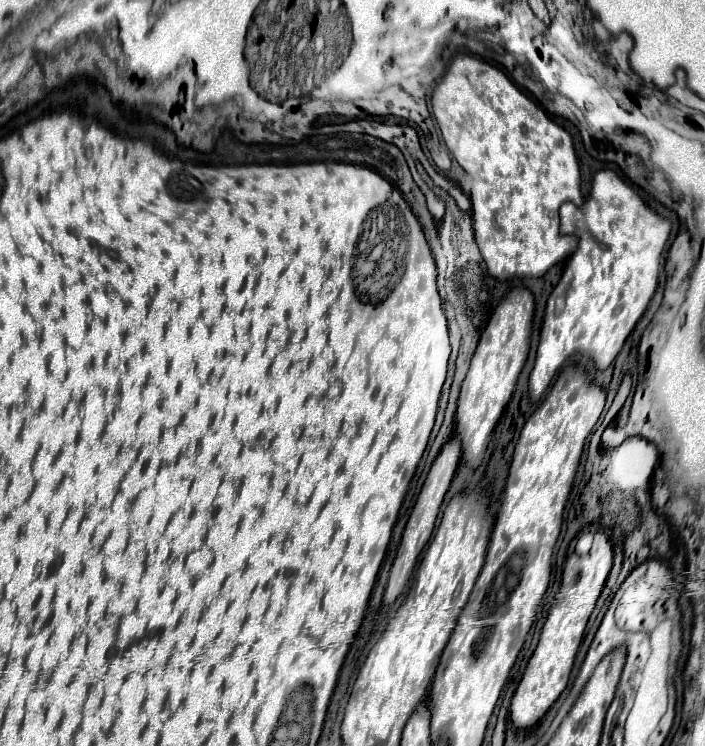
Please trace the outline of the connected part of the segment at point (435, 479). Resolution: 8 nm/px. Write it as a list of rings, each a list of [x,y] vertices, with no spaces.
[[[454,436],[442,446],[440,454],[436,456],[436,460],[432,462],[432,468],[422,484],[422,490],[418,494],[418,500],[414,504],[414,510],[408,518],[408,524],[404,528],[404,534],[402,534],[402,542],[400,542],[400,548],[398,548],[398,556],[394,560],[394,566],[390,570],[390,580],[388,580],[388,588],[386,588],[386,594],[384,594],[384,604],[382,604],[382,612],[386,612],[390,608],[390,604],[398,598],[398,594],[402,592],[402,588],[406,586],[412,570],[414,570],[414,564],[422,552],[422,548],[426,546],[426,542],[430,540],[430,534],[434,530],[434,522],[436,522],[436,514],[438,514],[438,508],[444,500],[444,494],[448,492],[448,486],[452,482],[452,476],[456,472],[456,466],[460,462],[460,456],[462,452],[458,452],[458,440],[454,440]]]

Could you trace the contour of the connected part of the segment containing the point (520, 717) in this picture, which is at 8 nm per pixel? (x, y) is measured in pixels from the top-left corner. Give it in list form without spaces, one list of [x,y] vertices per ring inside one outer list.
[[[602,530],[594,534],[594,542],[588,554],[578,556],[570,554],[564,564],[562,574],[562,586],[556,594],[556,602],[550,608],[550,614],[546,618],[546,624],[542,628],[538,646],[522,674],[522,680],[514,692],[512,704],[510,704],[510,720],[516,728],[528,728],[536,724],[546,710],[556,702],[556,698],[562,694],[562,690],[568,684],[568,676],[578,652],[578,646],[582,642],[588,618],[596,606],[596,600],[606,584],[608,572],[612,568],[612,544],[606,538]]]

